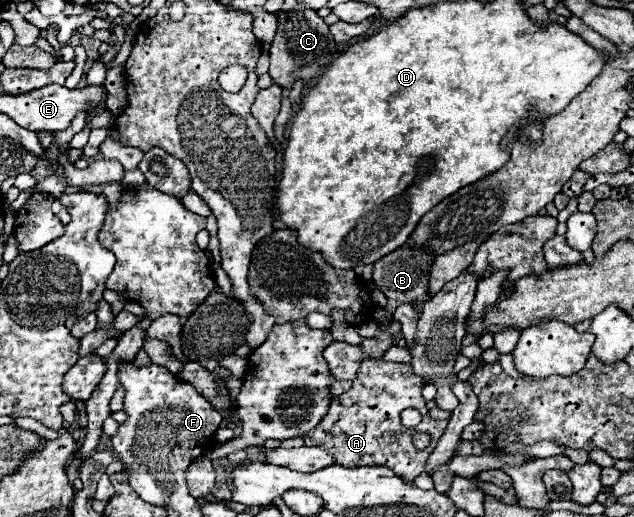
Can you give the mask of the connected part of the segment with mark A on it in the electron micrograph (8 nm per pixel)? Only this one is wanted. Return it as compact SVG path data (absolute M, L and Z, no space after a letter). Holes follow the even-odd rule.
M366 360L362 362L360 370L358 370L358 378L352 382L352 388L348 392L344 392L342 396L332 398L330 402L330 412L322 418L322 422L310 430L304 436L306 446L320 446L326 452L330 452L338 464L346 466L346 468L358 468L358 466L386 466L390 470L394 470L400 478L412 482L416 476L420 476L424 472L426 460L428 456L434 452L440 436L444 434L448 426L448 420L432 420L428 416L428 408L424 404L422 398L422 378L414 376L414 370L410 368L410 364L396 364L396 362L382 362L382 360ZM406 408L416 408L422 414L422 422L414 428L406 428L400 422L400 412ZM416 432L426 432L432 436L432 442L426 450L418 452L412 444L412 438Z

